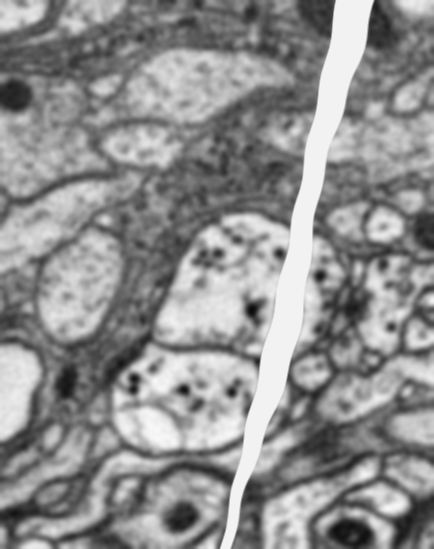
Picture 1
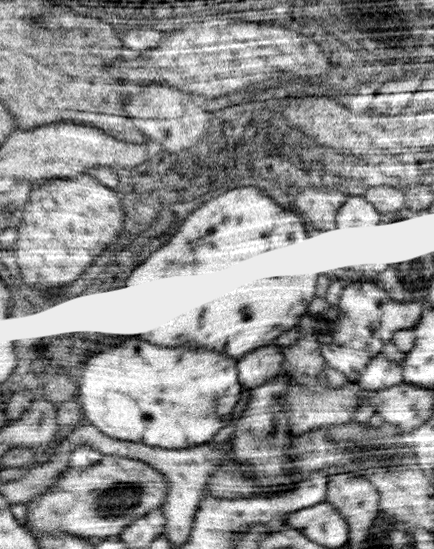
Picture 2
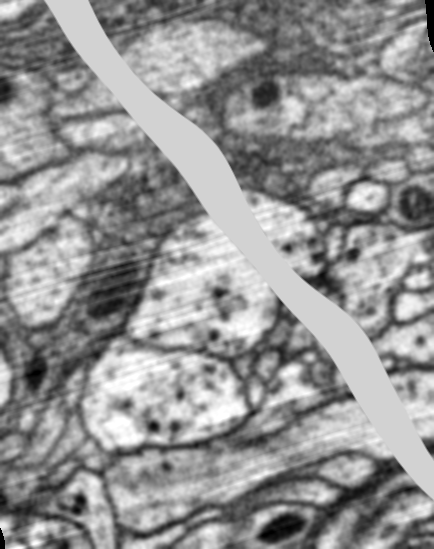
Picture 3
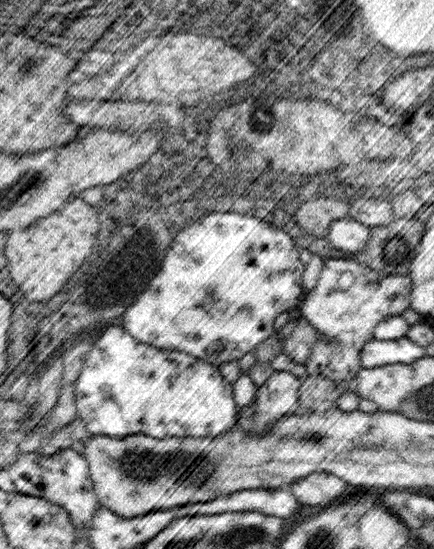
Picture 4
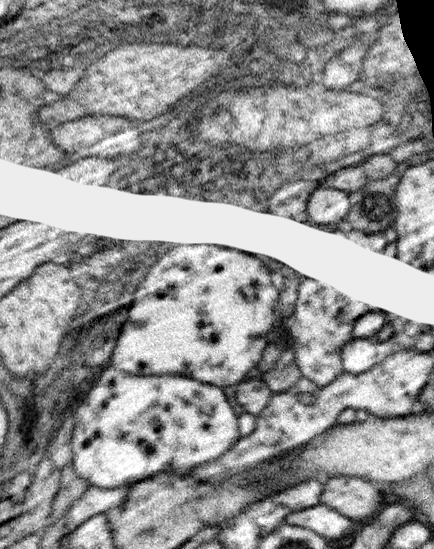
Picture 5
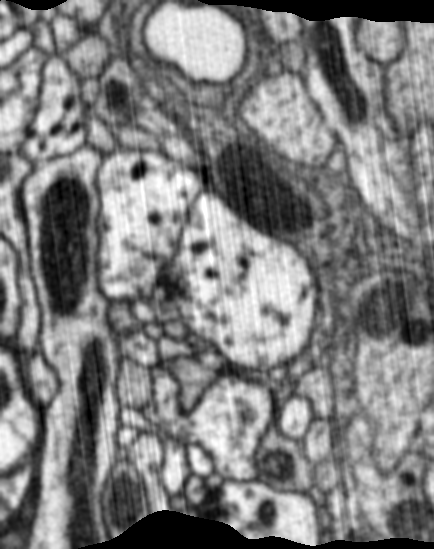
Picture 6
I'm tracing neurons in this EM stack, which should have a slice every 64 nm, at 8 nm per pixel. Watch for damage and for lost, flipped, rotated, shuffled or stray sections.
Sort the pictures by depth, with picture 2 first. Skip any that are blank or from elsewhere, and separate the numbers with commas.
2, 1, 5, 3, 4, 6

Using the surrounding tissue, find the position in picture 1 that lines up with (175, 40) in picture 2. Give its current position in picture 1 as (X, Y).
(146, 78)

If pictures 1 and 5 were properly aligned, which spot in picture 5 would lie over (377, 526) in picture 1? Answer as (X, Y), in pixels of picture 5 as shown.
(326, 548)

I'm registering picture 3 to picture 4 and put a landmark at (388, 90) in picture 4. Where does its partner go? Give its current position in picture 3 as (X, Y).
(386, 46)

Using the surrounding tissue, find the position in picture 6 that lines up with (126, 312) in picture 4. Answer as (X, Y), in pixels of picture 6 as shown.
(220, 194)

